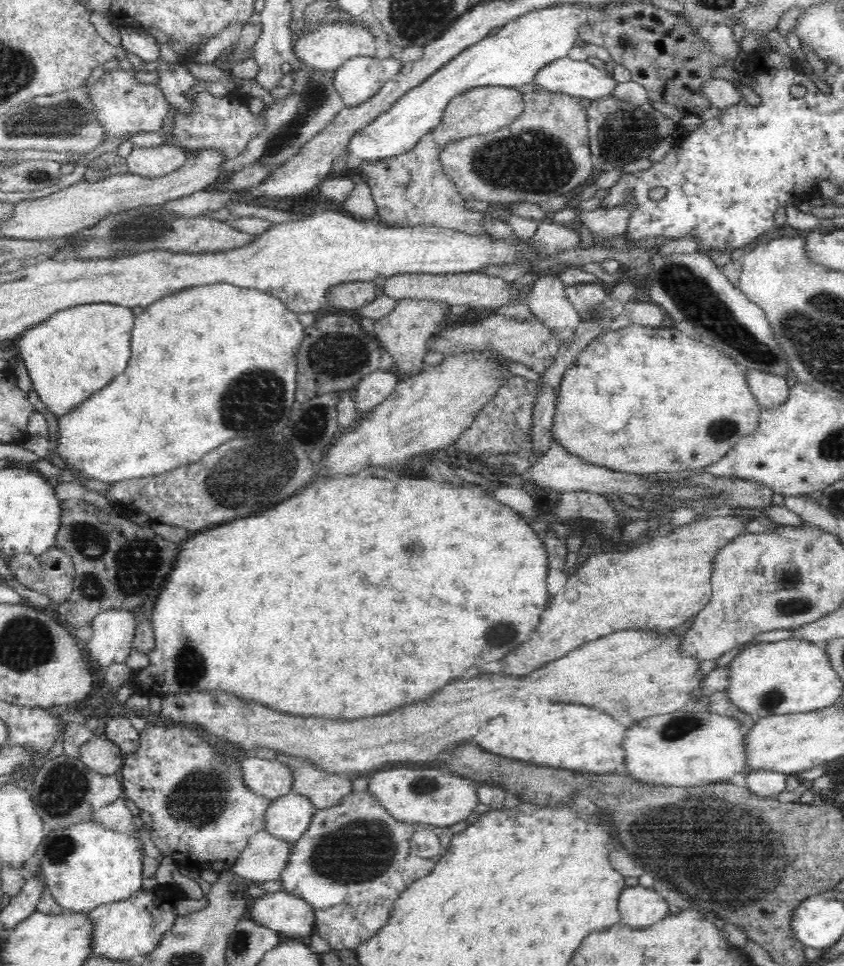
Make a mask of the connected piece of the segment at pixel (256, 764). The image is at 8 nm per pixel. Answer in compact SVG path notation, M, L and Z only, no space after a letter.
M250 755L241 763L246 783L254 792L277 799L294 790L296 773L284 761L278 760L276 757L270 760L270 758Z

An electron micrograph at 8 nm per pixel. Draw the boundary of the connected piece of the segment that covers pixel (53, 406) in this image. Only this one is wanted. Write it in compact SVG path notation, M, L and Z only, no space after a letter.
M90 303L56 312L22 334L18 354L40 400L59 420L78 410L128 368L136 318L131 308L122 305Z

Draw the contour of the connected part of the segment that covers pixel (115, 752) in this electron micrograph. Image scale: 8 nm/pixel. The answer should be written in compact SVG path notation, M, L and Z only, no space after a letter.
M95 736L81 746L80 757L88 768L103 775L120 772L125 761L125 754L116 743Z

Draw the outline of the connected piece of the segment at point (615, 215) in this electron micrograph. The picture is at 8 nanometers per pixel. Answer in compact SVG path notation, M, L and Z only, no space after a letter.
M601 206L592 211L582 211L577 224L584 222L592 232L601 236L614 236L627 231L628 215L623 208Z

